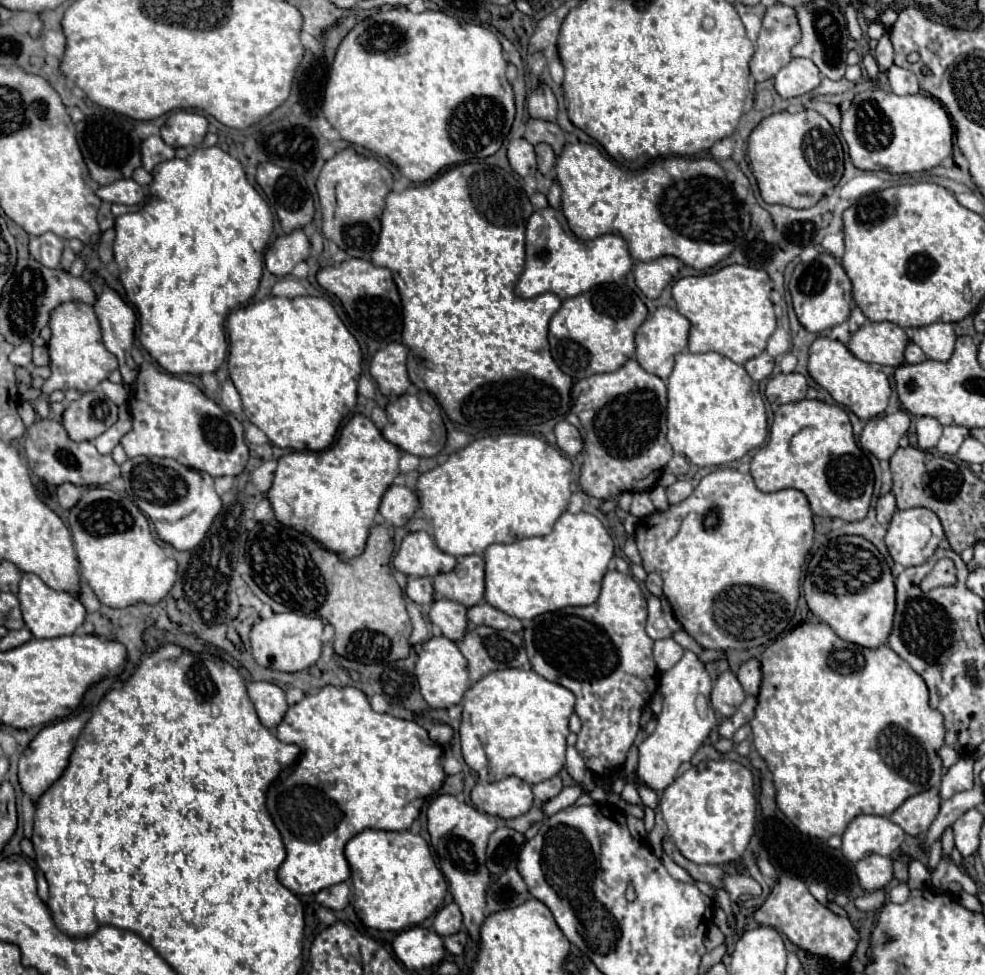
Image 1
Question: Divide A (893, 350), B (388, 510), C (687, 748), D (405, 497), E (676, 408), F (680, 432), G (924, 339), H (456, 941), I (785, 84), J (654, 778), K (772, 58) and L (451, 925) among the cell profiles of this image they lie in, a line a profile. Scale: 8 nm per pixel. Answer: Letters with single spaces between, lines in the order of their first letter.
A
B D
C J
E F
G
H
I
K
L

